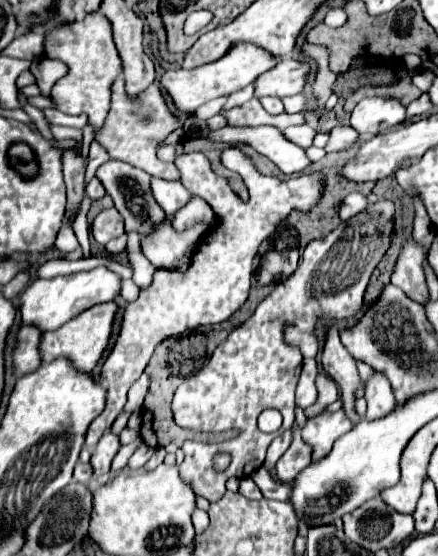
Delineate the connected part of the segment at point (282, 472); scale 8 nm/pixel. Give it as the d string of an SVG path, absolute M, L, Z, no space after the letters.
M296 423L292 426L292 443L288 451L276 463L276 475L280 481L290 483L298 475L300 469L310 465L312 461L312 447L300 437L300 427Z

